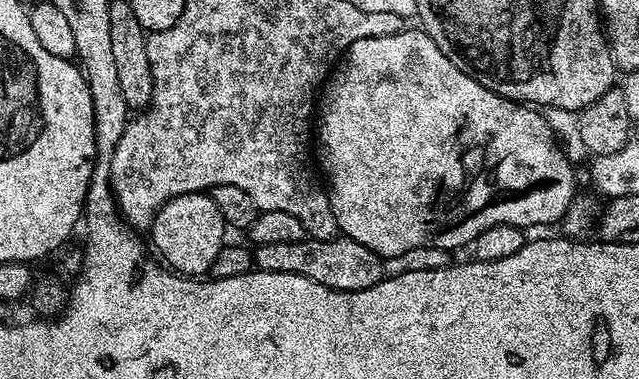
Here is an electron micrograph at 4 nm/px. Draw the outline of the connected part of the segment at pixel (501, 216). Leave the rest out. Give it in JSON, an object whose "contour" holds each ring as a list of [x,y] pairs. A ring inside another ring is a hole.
{"contour":[[[403,29],[395,35],[377,35],[352,41],[352,45],[343,51],[340,62],[331,70],[321,88],[320,102],[316,107],[316,155],[328,180],[328,194],[330,203],[334,206],[339,232],[345,238],[354,239],[360,245],[372,249],[377,255],[391,259],[417,247],[455,249],[454,247],[462,247],[465,243],[466,246],[473,244],[474,239],[480,237],[480,233],[484,233],[484,229],[490,229],[492,225],[507,223],[513,227],[531,229],[530,227],[542,227],[545,223],[557,224],[574,200],[576,167],[558,146],[554,134],[550,131],[547,116],[537,113],[542,114],[515,100],[505,99],[495,91],[489,91],[472,76],[465,75],[438,48],[436,41],[432,41],[432,37],[427,35],[425,30]]]}

